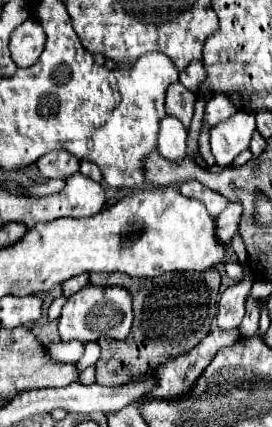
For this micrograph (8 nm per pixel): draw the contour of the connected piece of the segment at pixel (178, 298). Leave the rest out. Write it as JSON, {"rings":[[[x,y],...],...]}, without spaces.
{"rings":[[[209,268],[209,270],[203,270],[203,272],[171,272],[171,274],[161,274],[157,278],[131,278],[127,274],[113,272],[113,274],[89,274],[89,282],[91,284],[117,284],[117,286],[129,290],[131,296],[133,296],[135,322],[133,322],[131,334],[125,340],[119,340],[119,342],[115,342],[111,338],[101,338],[99,340],[101,360],[95,364],[97,384],[119,386],[119,384],[125,384],[131,376],[145,374],[145,372],[157,368],[159,364],[191,350],[193,346],[197,346],[209,334],[211,320],[217,314],[221,276],[215,268]]]}

